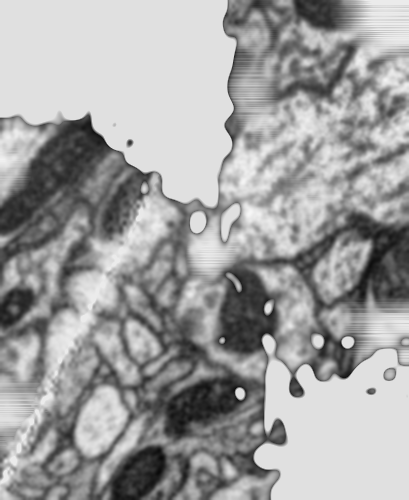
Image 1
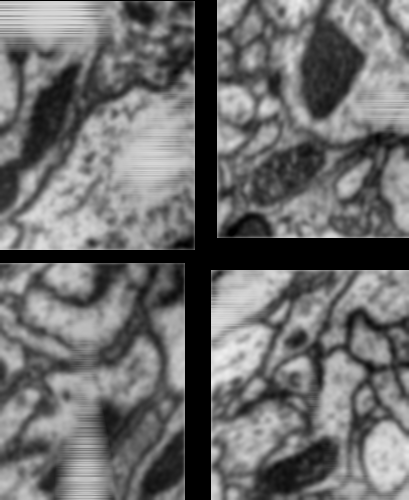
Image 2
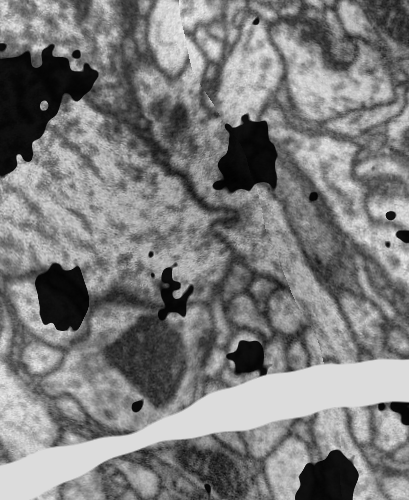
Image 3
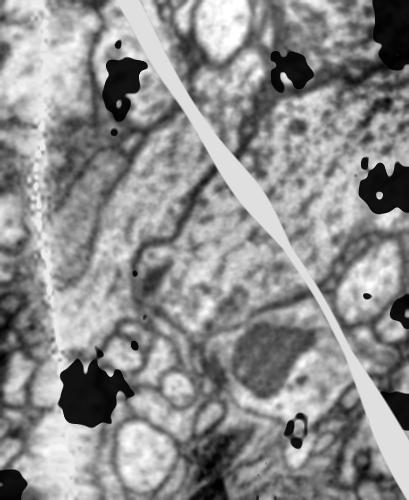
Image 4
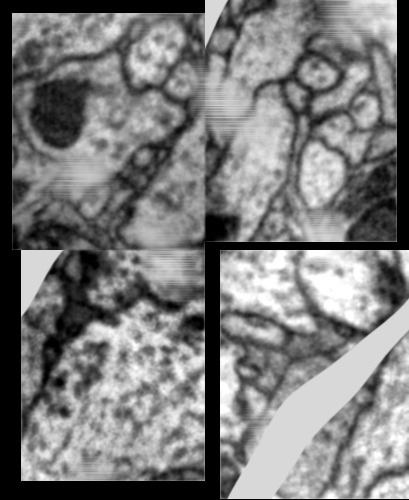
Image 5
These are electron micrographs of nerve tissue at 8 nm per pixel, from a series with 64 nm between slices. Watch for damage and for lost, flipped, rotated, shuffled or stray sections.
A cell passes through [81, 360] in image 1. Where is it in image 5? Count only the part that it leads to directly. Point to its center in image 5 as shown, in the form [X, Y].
[298, 96]

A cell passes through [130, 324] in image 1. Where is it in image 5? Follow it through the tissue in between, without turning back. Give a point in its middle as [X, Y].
[365, 109]

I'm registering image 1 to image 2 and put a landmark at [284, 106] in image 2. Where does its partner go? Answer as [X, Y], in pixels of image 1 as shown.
[195, 351]

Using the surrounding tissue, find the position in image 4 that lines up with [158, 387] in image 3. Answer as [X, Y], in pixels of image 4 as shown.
[268, 377]

